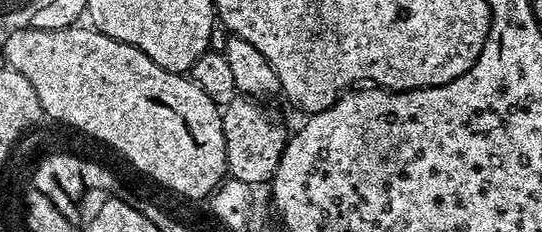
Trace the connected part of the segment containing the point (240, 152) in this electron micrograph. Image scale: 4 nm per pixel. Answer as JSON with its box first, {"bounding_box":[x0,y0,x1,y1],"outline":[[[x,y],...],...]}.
{"bounding_box":[222,95,289,187],"outline":[[[237,95],[222,110],[223,134],[227,148],[227,171],[234,180],[256,187],[266,186],[281,163],[281,155],[289,140],[289,129],[271,109],[262,105],[262,100],[251,95]]]}

